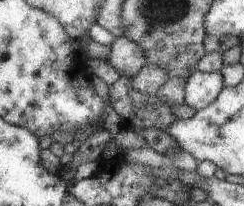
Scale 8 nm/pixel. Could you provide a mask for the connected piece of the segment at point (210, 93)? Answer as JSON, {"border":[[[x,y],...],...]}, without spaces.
{"border":[[[196,70],[184,85],[184,104],[196,111],[208,107],[220,95],[223,77],[220,71],[206,73]]]}

